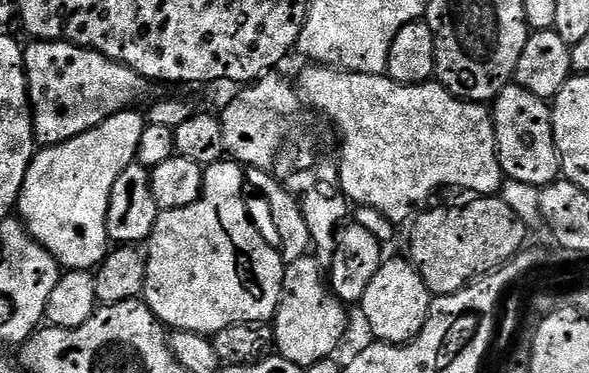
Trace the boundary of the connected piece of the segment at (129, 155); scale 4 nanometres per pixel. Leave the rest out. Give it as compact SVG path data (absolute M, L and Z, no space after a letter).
M139 109L119 111L101 125L81 133L56 147L43 147L32 159L25 173L23 188L17 204L18 218L27 226L27 231L44 249L59 262L60 268L69 271L91 271L109 254L107 238L107 214L109 213L109 193L113 181L121 177L131 163L136 162L141 145L141 135L147 127L144 112Z

